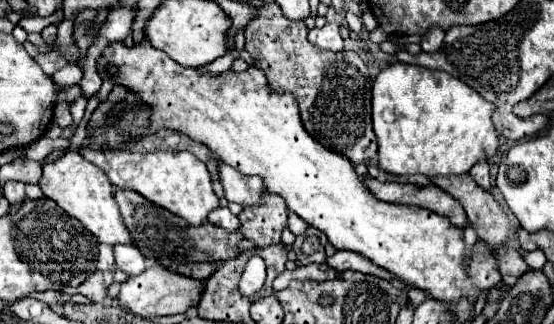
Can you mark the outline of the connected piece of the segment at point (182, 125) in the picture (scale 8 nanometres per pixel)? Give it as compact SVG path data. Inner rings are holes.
M143 39L141 43L133 43L133 47L127 47L123 41L109 43L97 59L97 71L101 69L105 69L113 83L137 93L141 103L151 109L147 133L153 135L159 129L173 129L185 133L187 137L207 145L219 161L235 167L243 175L259 175L265 181L265 189L269 193L283 197L289 211L297 213L311 227L325 233L335 249L361 253L375 265L403 279L405 283L427 291L433 299L447 303L459 301L463 295L467 295L471 301L477 301L481 291L491 289L501 281L495 257L481 243L473 245L475 255L471 257L469 271L463 269L463 231L451 225L445 217L439 217L437 213L431 213L423 207L393 205L373 197L371 191L365 187L363 179L355 173L353 163L347 161L347 157L329 151L305 131L295 97L291 93L277 93L269 89L267 77L259 69L249 67L243 73L229 71L227 75L209 75L199 69L185 69L163 51L157 51L147 39ZM111 65L117 69L117 75L109 73Z

